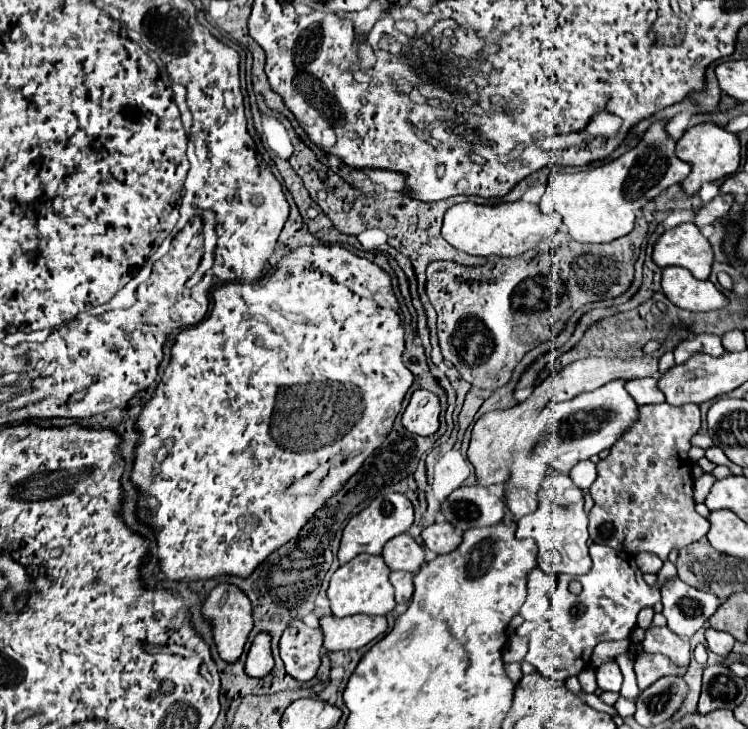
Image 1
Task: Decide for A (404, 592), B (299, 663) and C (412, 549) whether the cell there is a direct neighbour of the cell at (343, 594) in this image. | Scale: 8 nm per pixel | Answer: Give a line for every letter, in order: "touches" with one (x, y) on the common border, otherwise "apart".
A: touches (393, 587)
B: apart
C: touches (385, 563)

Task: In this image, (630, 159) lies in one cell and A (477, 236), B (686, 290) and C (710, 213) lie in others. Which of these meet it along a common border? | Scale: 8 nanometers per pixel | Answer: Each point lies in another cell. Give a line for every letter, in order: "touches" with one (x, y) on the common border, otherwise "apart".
A: touches (550, 213)
B: apart
C: apart

